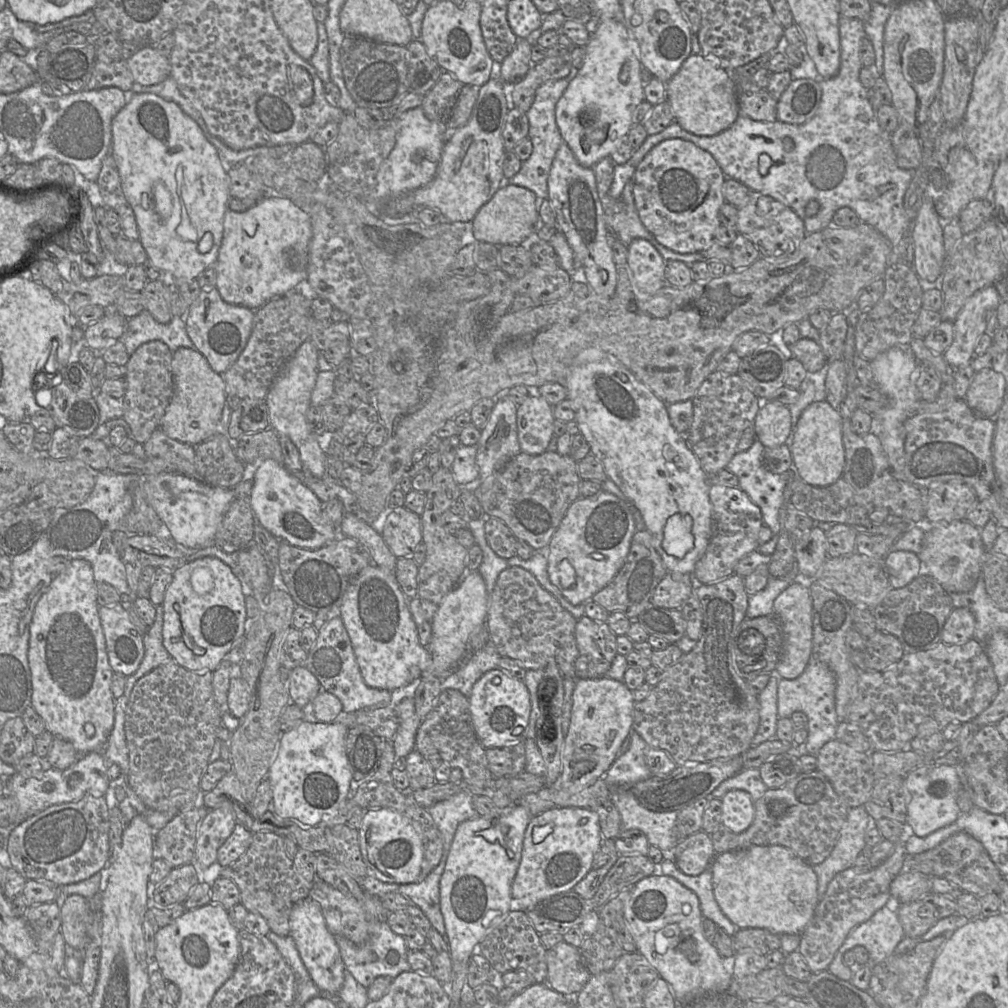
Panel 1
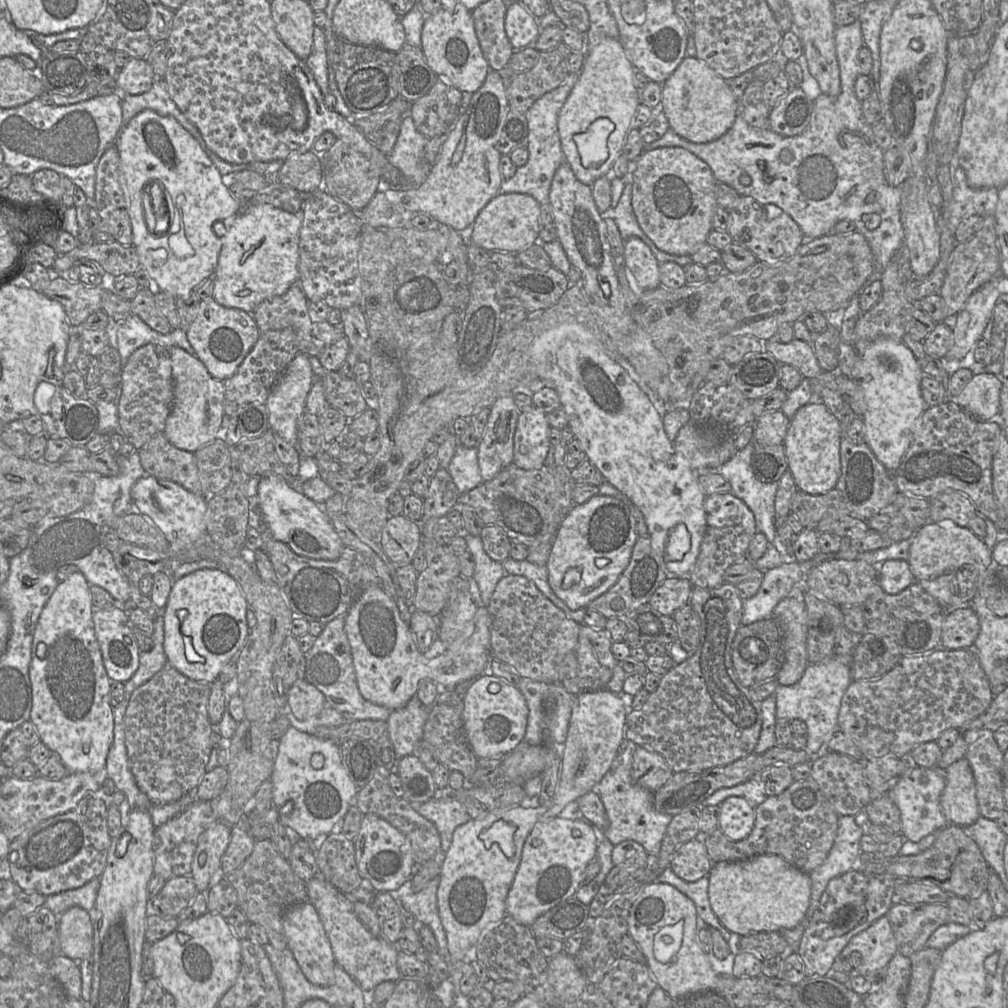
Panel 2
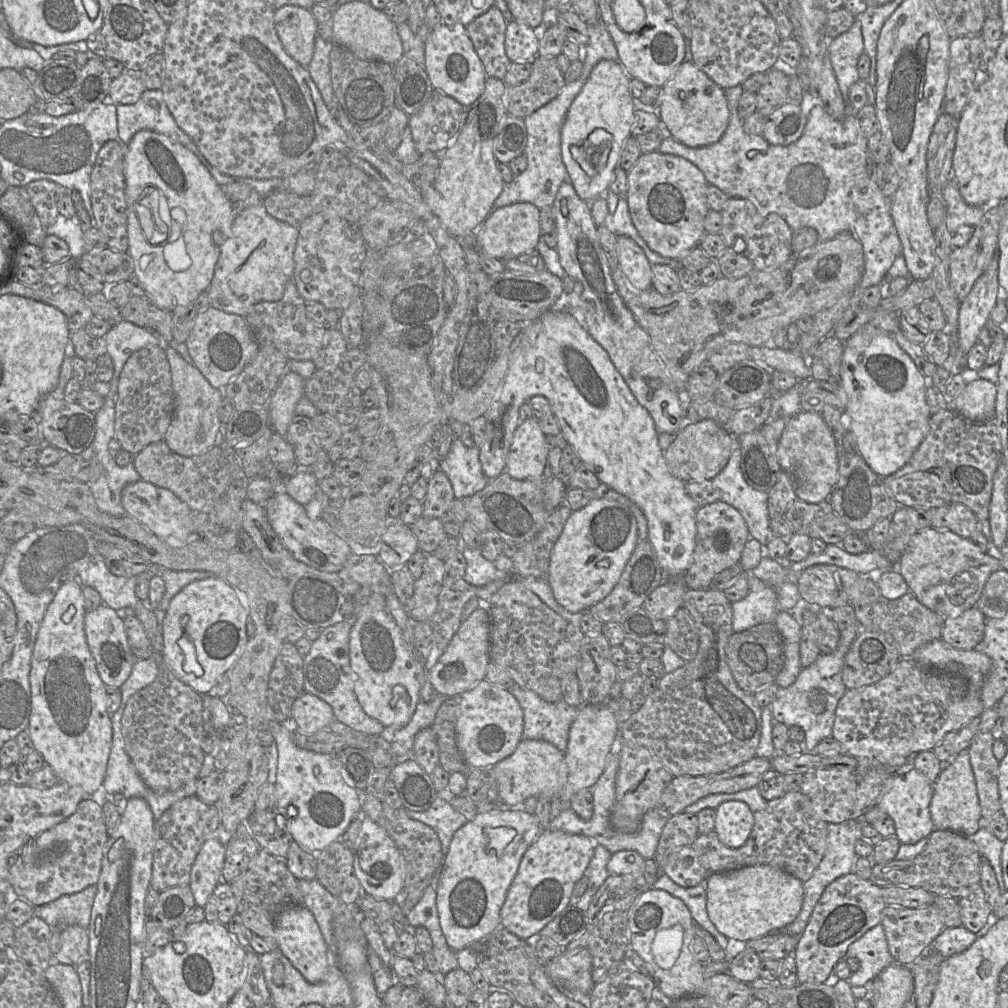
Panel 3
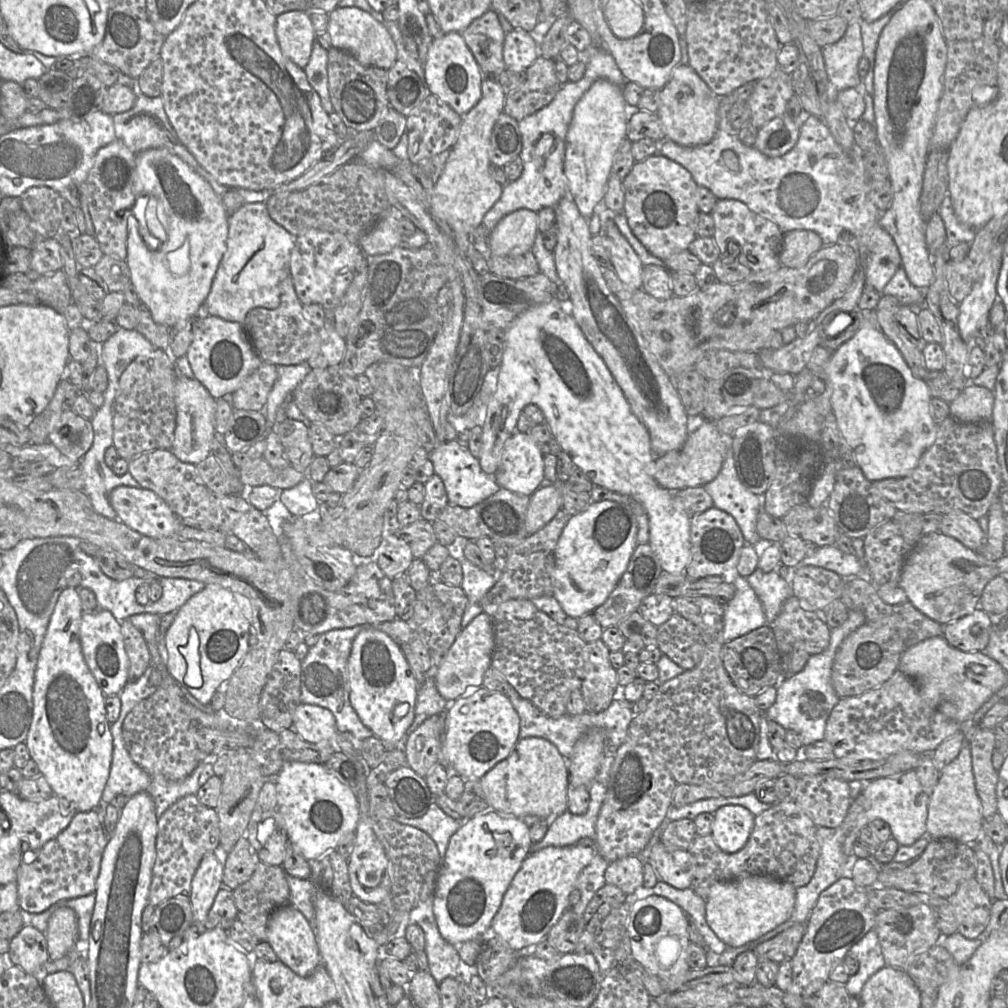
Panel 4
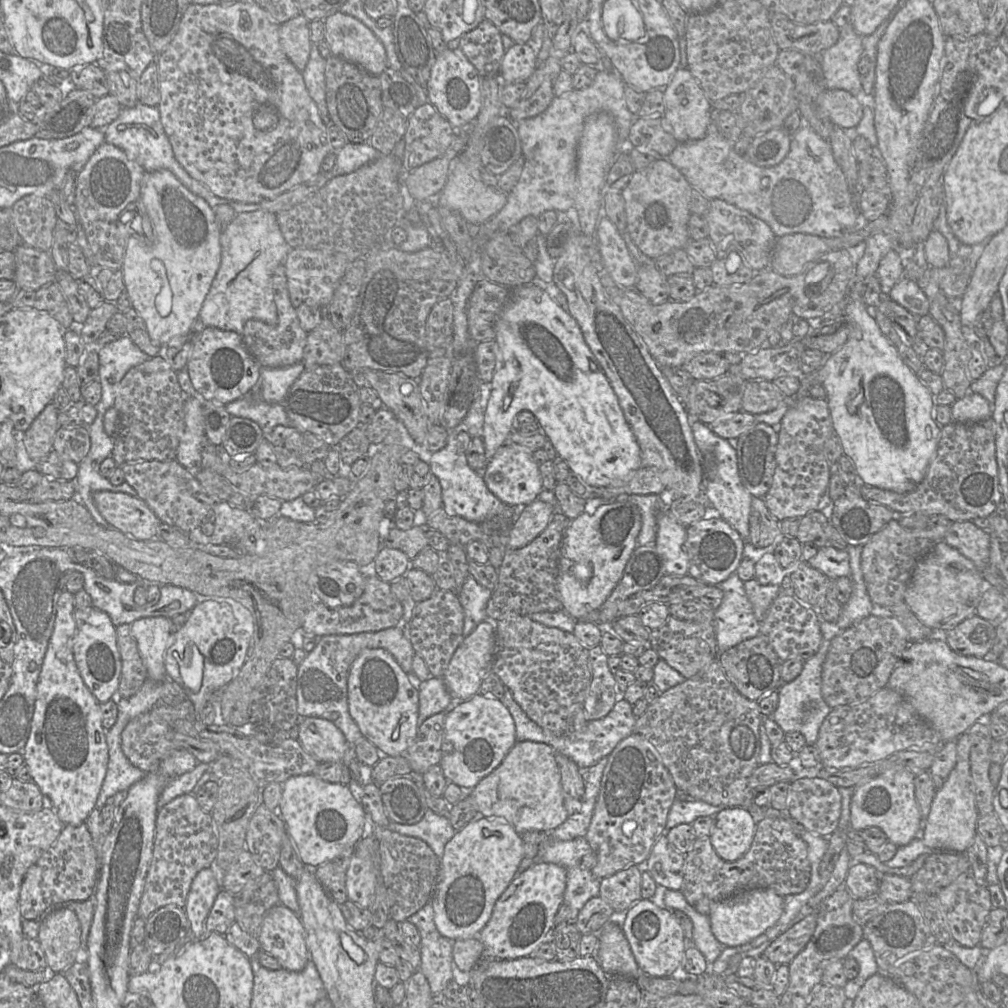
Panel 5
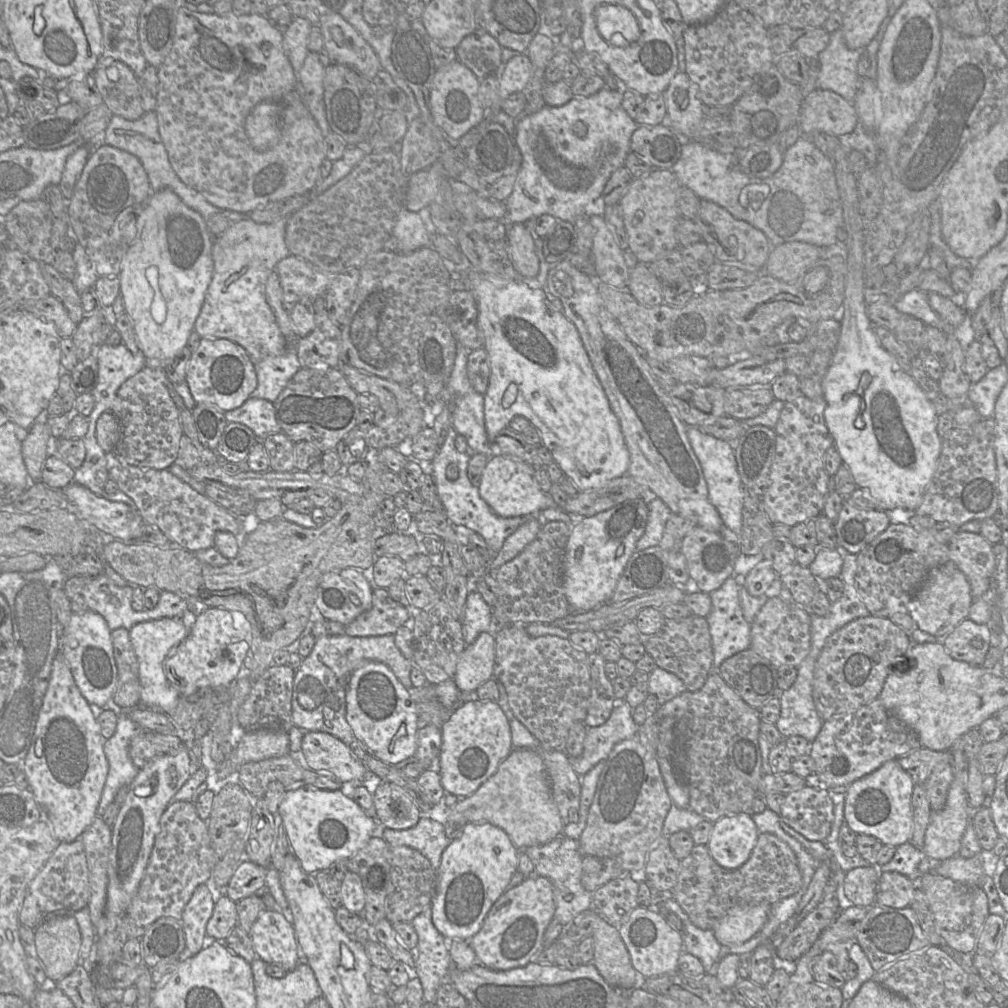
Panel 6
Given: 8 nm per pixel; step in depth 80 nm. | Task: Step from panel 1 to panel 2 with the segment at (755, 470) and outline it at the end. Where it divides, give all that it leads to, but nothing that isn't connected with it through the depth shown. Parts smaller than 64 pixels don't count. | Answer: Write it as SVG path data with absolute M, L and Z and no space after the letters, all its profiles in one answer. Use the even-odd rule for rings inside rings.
M755 442L741 450L735 450L732 457L719 468L731 485L731 493L741 499L752 511L757 532L762 532L769 543L776 538L775 496L778 482L763 482L752 468Z

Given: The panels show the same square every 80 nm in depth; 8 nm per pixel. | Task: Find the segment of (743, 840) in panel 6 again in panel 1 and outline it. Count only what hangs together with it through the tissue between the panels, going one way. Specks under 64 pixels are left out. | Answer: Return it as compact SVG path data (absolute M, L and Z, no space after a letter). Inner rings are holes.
M731 790L722 798L722 824L734 833L745 831L755 816L754 801L744 790Z

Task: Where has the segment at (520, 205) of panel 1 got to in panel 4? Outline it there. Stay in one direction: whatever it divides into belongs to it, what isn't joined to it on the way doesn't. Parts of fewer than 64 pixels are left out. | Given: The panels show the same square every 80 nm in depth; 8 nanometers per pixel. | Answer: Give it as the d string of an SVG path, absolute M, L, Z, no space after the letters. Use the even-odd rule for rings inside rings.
M516 210L500 220L489 237L492 255L518 256L530 251L538 233L538 214Z

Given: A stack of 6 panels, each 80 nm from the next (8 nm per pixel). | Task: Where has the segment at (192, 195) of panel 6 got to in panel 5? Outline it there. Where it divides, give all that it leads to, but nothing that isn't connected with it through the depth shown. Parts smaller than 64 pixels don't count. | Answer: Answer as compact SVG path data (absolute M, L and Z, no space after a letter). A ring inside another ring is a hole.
M138 102L134 107L123 108L119 116L105 129L105 142L122 149L130 159L139 163L146 172L169 170L192 193L203 198L212 208L230 201L215 196L204 184L193 179L177 162L170 141L164 131L158 106Z

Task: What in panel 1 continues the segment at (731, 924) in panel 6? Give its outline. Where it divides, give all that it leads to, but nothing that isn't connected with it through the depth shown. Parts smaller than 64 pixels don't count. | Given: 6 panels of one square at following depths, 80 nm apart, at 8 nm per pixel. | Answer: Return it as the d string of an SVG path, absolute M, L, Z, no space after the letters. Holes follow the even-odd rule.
M751 846L725 852L715 856L711 868L715 899L739 929L762 928L776 934L801 934L819 904L813 867L784 846Z

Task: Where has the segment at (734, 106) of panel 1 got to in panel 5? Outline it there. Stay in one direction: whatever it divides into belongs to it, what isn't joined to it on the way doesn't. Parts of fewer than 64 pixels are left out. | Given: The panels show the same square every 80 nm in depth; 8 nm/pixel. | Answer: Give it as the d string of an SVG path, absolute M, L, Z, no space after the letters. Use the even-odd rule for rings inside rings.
M678 68L663 89L665 109L661 121L679 143L703 138L712 122L712 103L707 99L696 78L687 68Z

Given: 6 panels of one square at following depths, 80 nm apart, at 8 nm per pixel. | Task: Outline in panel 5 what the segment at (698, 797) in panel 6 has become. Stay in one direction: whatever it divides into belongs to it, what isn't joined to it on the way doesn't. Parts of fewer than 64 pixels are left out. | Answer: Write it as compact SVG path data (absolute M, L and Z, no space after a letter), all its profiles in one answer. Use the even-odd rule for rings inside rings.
M719 656L697 675L661 693L646 711L636 719L634 732L658 752L670 773L679 794L725 808L747 808L753 801L749 777L759 765L762 714L756 701L741 695L728 680Z

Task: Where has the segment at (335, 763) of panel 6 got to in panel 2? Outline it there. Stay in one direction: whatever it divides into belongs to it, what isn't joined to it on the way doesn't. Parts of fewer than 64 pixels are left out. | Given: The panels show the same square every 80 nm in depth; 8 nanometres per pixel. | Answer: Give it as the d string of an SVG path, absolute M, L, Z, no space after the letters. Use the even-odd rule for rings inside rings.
M305 678L296 681L288 691L289 711L298 720L317 717L325 705L323 693Z

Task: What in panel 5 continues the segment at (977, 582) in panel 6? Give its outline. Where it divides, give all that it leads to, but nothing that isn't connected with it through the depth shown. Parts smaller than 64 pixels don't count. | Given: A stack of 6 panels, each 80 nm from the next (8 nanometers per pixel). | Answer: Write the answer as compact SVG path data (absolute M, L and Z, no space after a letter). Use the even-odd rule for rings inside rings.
M972 521L952 522L945 542L973 562L981 574L990 561L990 534Z

